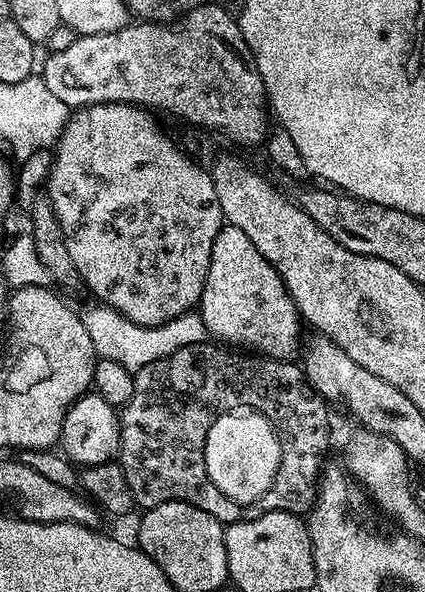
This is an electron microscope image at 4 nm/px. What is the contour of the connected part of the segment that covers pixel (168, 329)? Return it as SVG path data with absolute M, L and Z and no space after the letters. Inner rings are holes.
M94 303L87 313L81 314L81 319L88 331L88 339L92 339L95 354L101 359L112 359L112 363L120 363L131 371L142 369L148 363L156 363L156 359L164 359L180 347L203 344L208 337L201 316L194 311L181 313L159 325L137 325L120 316L112 307Z

